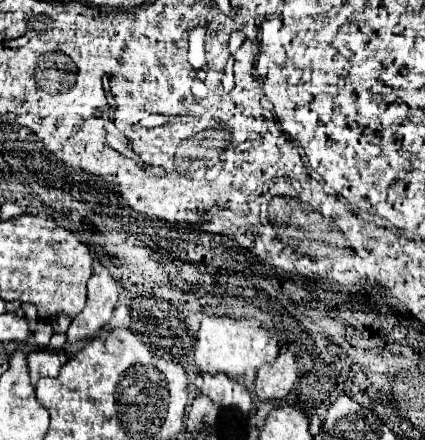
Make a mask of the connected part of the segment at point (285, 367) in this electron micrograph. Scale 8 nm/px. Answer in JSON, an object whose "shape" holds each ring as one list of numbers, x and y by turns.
{"shape":[[285,351,279,353,273,365,261,367,255,379,255,395,259,401,281,401,293,389,297,379,295,357]]}

